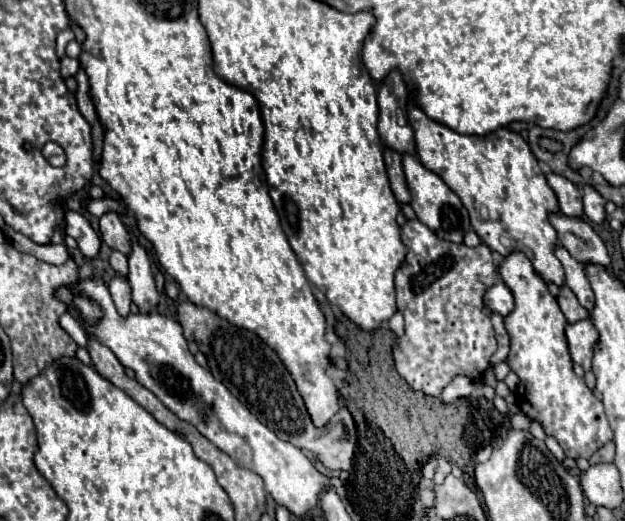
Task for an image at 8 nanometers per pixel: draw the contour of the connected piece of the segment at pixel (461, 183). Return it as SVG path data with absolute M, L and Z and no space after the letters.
M414 102L408 106L410 126L416 138L420 162L446 180L446 186L462 200L470 214L470 224L482 242L500 256L522 252L544 282L564 284L564 268L554 256L558 244L556 230L548 222L550 214L560 214L558 198L548 186L538 160L518 132L496 130L496 140L488 136L462 136L440 122L430 120Z

